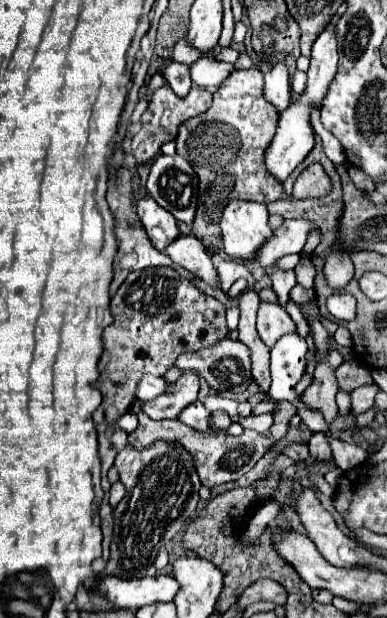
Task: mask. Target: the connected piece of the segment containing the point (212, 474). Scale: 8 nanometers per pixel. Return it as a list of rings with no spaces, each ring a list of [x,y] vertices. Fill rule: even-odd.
[[[282,401],[274,413],[274,425],[272,425],[272,439],[264,439],[260,433],[252,431],[252,429],[246,429],[240,437],[232,437],[228,431],[224,429],[216,429],[216,431],[206,431],[206,433],[200,433],[200,431],[194,431],[194,429],[188,429],[188,425],[180,423],[180,421],[154,421],[150,419],[146,413],[138,413],[138,429],[132,431],[128,435],[128,443],[134,447],[134,449],[146,449],[146,447],[152,447],[156,441],[168,441],[168,443],[178,443],[182,445],[188,453],[192,453],[194,457],[194,465],[196,465],[196,471],[198,471],[198,477],[202,481],[204,487],[212,489],[216,485],[224,485],[224,483],[230,483],[230,481],[236,481],[240,479],[242,475],[246,475],[254,465],[256,461],[268,453],[270,449],[274,449],[274,445],[286,435],[288,427],[288,419],[292,415],[296,415],[298,409],[288,403],[288,401]]]

